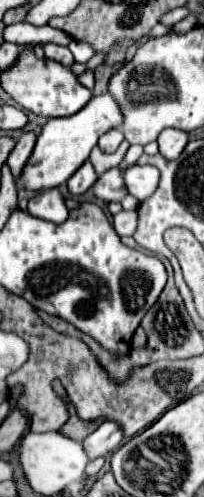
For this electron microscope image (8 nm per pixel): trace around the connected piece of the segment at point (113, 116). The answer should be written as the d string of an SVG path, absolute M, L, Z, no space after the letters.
M108 92L102 96L94 96L80 112L76 112L70 118L50 118L48 124L42 128L42 134L38 136L30 158L18 176L16 188L40 192L64 184L88 160L90 150L98 144L98 138L110 128L120 126L122 126L122 112Z

